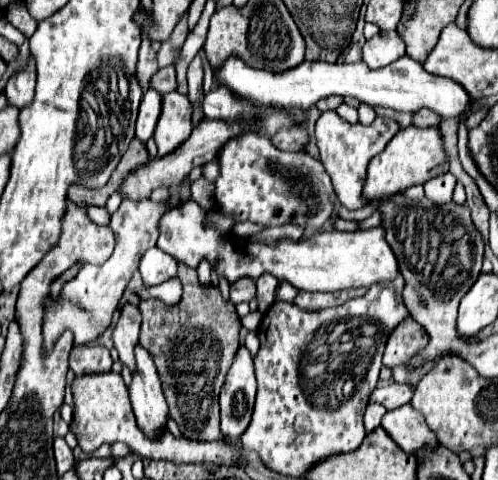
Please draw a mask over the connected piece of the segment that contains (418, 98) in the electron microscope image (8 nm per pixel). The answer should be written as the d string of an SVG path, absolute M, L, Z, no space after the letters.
M231 55L225 59L221 67L215 67L215 81L227 85L233 93L245 95L253 99L255 103L263 105L277 105L277 107L295 107L307 111L313 107L319 99L329 97L329 95L353 95L363 103L369 103L371 107L381 105L381 107L391 107L395 111L409 111L417 113L419 109L433 109L439 113L443 119L459 119L465 113L469 113L469 93L455 83L453 79L445 79L441 75L433 75L423 69L421 63L409 59L409 55L403 55L389 67L381 69L369 69L363 61L359 63L309 63L303 61L301 65L273 73L257 67L249 67L243 59L237 59Z

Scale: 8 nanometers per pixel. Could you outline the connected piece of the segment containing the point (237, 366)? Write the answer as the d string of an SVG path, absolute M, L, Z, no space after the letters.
M245 345L235 353L233 365L221 389L221 433L239 439L253 413L255 403L255 367L253 357Z

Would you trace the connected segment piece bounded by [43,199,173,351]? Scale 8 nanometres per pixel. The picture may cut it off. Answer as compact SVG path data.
M125 199L119 205L119 209L111 215L111 223L109 223L109 227L115 233L113 255L103 265L83 265L73 279L65 281L57 299L51 295L45 299L43 351L51 351L53 343L65 331L73 331L75 345L87 345L87 343L99 339L111 327L115 307L119 305L127 283L131 281L133 273L137 271L143 253L157 243L157 237L159 237L157 223L171 205L173 203L169 203L169 201L153 203L151 199L143 199L143 201Z

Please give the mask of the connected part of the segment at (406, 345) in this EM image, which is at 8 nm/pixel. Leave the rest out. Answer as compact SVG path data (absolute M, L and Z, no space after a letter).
M405 319L391 331L385 347L383 363L387 367L401 365L411 357L415 357L419 351L423 351L427 343L429 343L429 335L425 335L425 329L417 325L415 319Z

